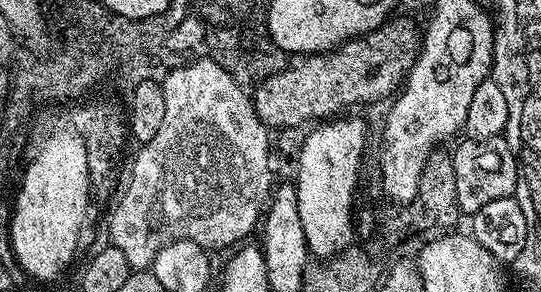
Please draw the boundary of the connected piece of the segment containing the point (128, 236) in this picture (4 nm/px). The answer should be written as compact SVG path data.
M205 58L205 60L194 60L191 64L184 64L185 62L179 63L177 66L173 67L169 72L166 73L166 76L163 77L160 81L162 86L162 93L164 94L164 122L160 122L160 130L156 130L156 134L152 137L152 139L145 141L141 145L142 148L138 153L134 156L134 165L130 168L130 181L126 184L126 189L122 192L122 197L119 198L118 201L114 204L114 209L110 212L110 238L108 238L109 243L118 247L121 253L124 254L124 257L127 259L128 263L130 263L131 269L134 270L146 270L153 265L154 259L156 258L156 254L159 252L162 247L166 244L170 244L174 240L191 240L192 242L196 242L204 249L207 250L215 250L214 248L226 248L229 244L237 245L239 242L237 240L242 240L246 235L249 234L250 231L257 229L260 224L260 213L263 211L264 205L267 203L268 197L272 192L272 183L270 184L270 136L271 133L268 131L265 124L263 124L262 119L256 114L254 110L254 103L252 101L252 96L249 91L245 92L243 85L238 83L235 80L229 70L224 69L221 65L218 64L217 61L211 58Z

